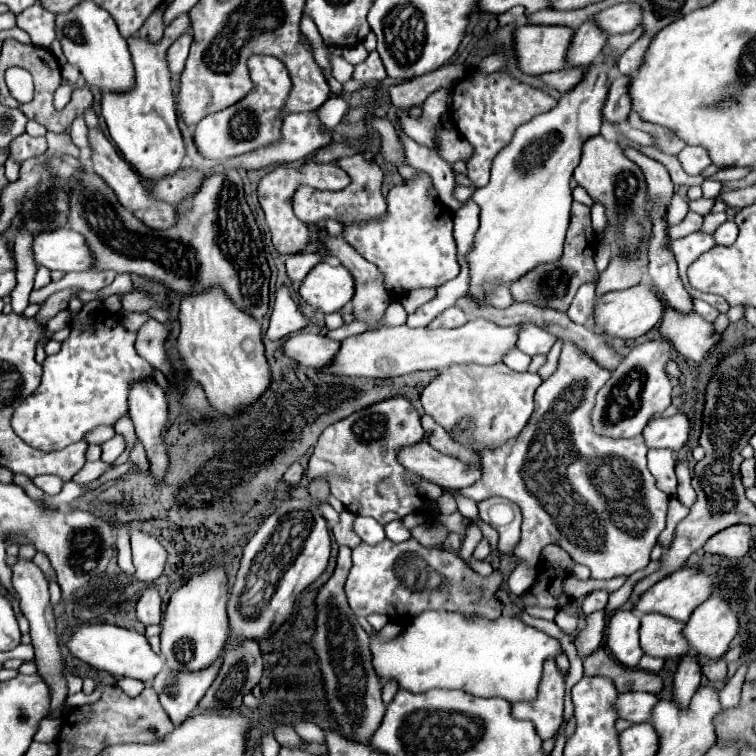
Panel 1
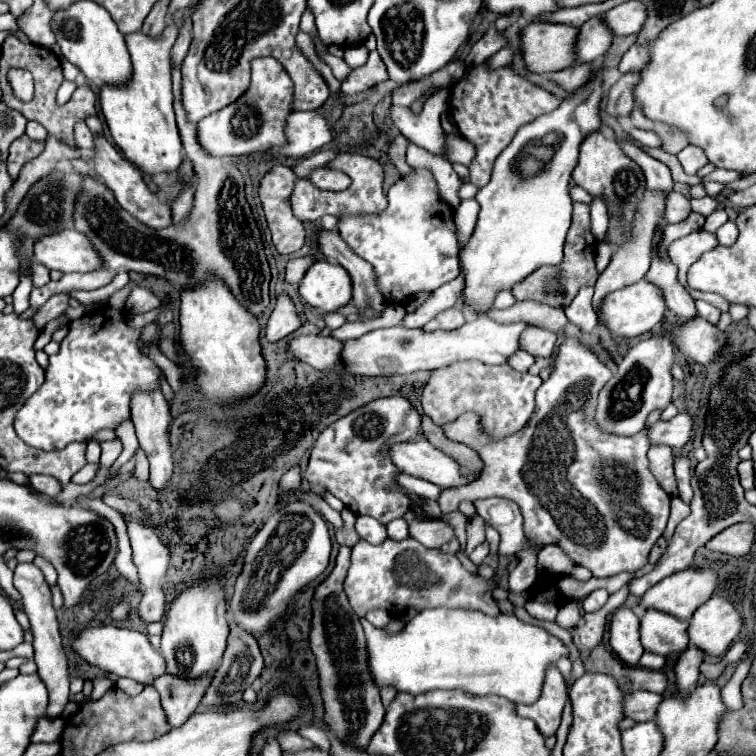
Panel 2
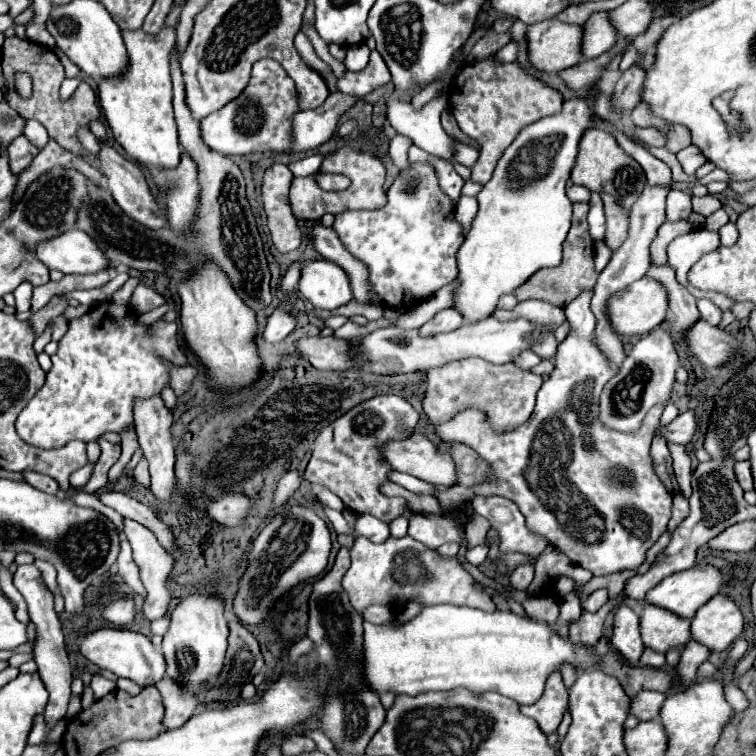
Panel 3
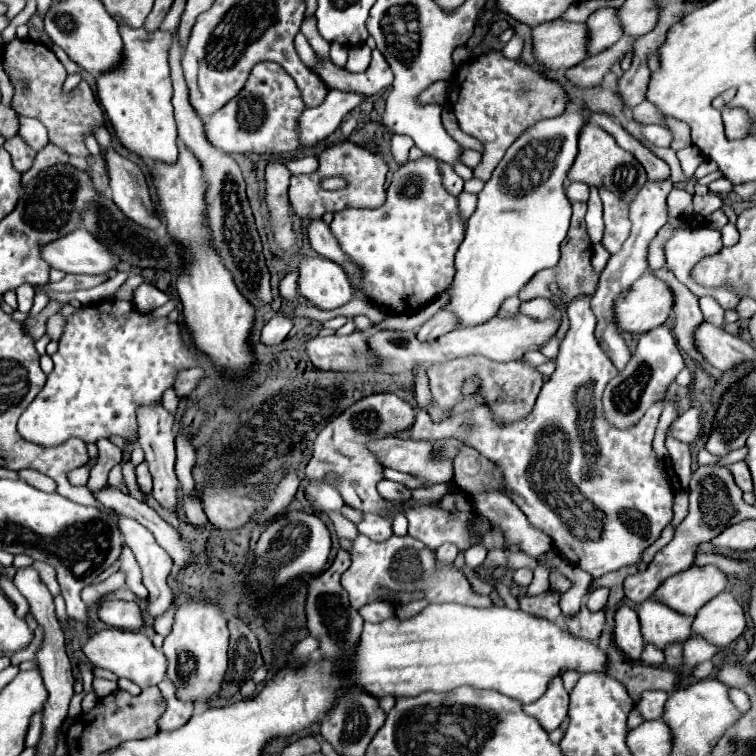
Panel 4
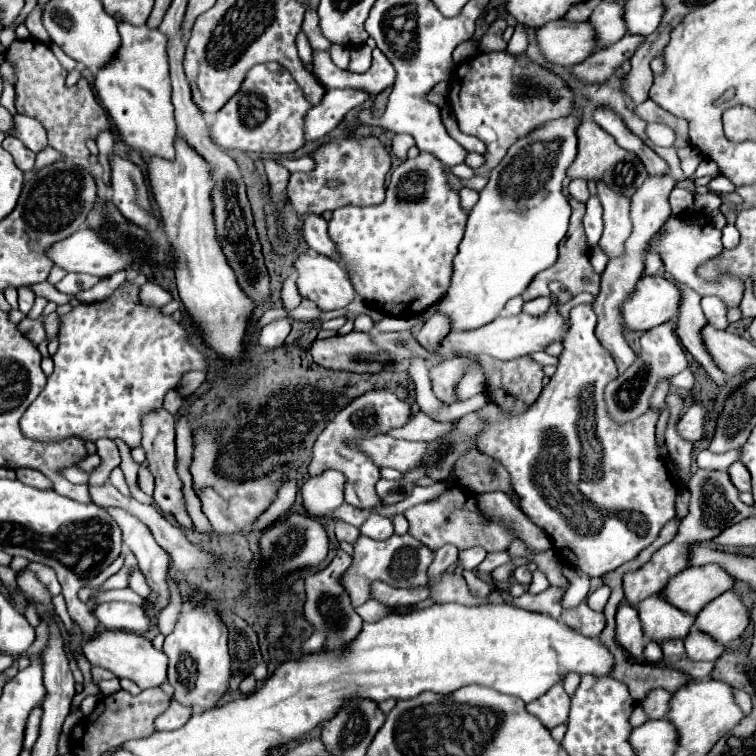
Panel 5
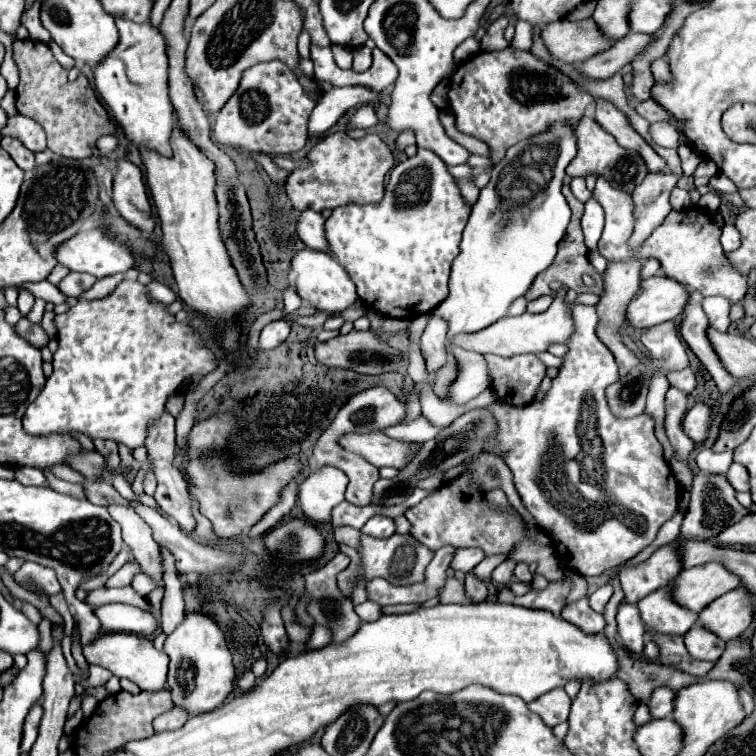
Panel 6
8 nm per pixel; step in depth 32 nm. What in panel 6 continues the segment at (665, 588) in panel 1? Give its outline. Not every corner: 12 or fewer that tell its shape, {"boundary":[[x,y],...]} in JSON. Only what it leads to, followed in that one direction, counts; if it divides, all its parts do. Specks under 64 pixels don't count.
{"boundary":[[722,564],[682,570],[672,598],[698,614],[740,580]]}

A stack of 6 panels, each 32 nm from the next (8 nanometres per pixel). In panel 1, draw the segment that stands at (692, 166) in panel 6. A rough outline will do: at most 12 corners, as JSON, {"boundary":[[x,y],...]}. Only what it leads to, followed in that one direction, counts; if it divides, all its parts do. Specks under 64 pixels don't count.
{"boundary":[[686,146],[678,154],[688,174],[700,174],[712,164],[700,146]]}

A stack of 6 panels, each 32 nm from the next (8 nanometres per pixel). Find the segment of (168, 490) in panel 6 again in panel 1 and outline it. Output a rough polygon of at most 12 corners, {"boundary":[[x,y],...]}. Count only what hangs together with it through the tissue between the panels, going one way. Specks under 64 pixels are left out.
{"boundary":[[152,380],[132,384],[128,412],[146,448],[152,474],[168,470],[162,432],[164,390]]}

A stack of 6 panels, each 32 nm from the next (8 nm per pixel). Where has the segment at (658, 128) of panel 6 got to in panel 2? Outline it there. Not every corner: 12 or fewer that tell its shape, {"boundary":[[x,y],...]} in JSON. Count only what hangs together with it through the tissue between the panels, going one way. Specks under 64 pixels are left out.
{"boundary":[[628,130],[628,138],[640,146],[660,146],[654,132]]}

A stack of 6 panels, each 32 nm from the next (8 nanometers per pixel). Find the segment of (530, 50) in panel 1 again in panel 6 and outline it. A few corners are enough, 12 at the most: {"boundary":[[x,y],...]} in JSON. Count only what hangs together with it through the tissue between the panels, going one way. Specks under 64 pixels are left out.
{"boundary":[[590,18],[540,36],[552,58],[580,64],[612,46]]}

